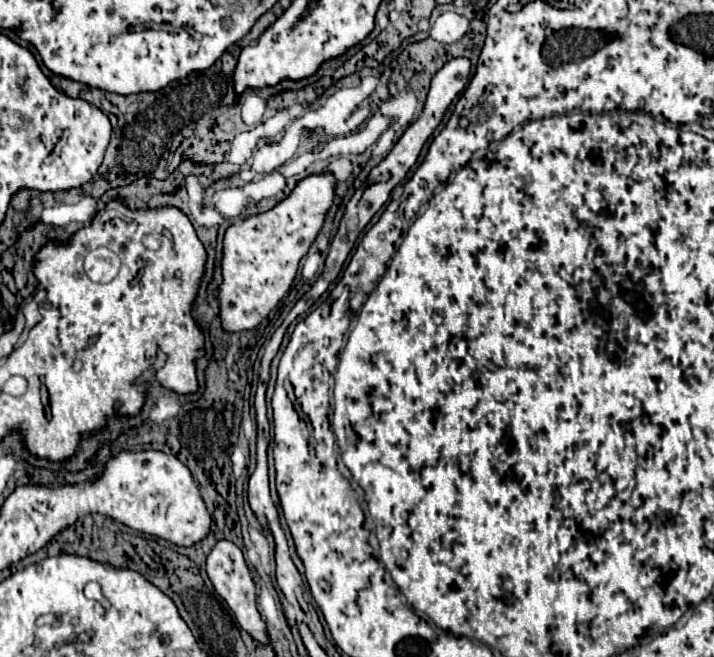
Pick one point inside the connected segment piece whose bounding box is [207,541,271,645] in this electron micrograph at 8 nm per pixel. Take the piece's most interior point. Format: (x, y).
(232, 580)

